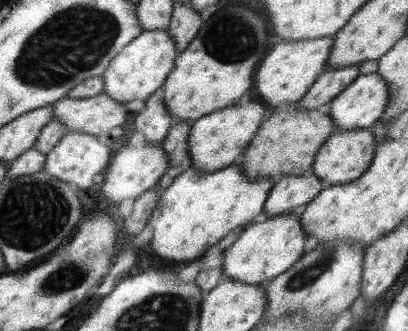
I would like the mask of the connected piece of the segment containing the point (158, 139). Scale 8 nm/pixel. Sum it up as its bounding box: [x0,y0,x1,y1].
[134,91,174,145]

